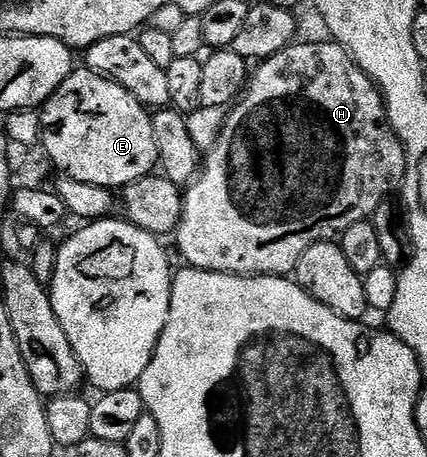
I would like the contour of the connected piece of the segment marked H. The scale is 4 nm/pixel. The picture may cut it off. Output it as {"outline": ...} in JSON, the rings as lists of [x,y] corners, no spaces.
{"outline":[[[302,40],[296,41],[294,44],[286,46],[281,52],[277,52],[273,56],[262,59],[258,63],[259,66],[250,71],[247,87],[243,90],[243,95],[239,97],[238,102],[234,103],[230,107],[225,124],[221,128],[219,133],[219,139],[217,144],[213,144],[213,148],[206,151],[205,157],[202,159],[201,165],[194,178],[191,179],[189,185],[186,187],[183,196],[183,211],[181,212],[181,220],[179,221],[179,229],[175,231],[173,235],[173,241],[179,245],[179,254],[184,258],[188,267],[196,270],[208,270],[209,272],[221,272],[222,274],[242,274],[244,276],[258,276],[264,274],[265,276],[273,276],[274,278],[282,278],[284,276],[291,276],[295,273],[295,265],[301,260],[301,256],[305,252],[305,248],[309,248],[313,244],[318,242],[325,242],[328,240],[338,239],[339,235],[343,233],[345,228],[349,228],[349,224],[357,224],[358,222],[366,222],[372,217],[381,203],[388,201],[392,197],[391,194],[400,189],[403,184],[403,177],[407,171],[407,147],[401,144],[401,140],[393,132],[393,128],[389,124],[387,119],[387,105],[383,102],[383,93],[379,91],[378,86],[364,70],[352,60],[349,56],[349,52],[344,46],[339,45],[334,40],[326,40],[327,42],[302,42]]]}

